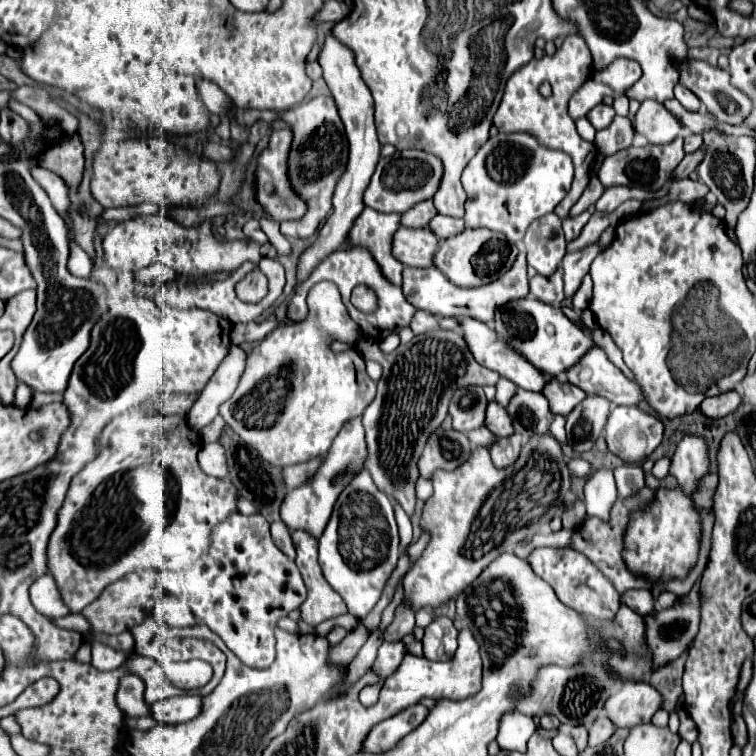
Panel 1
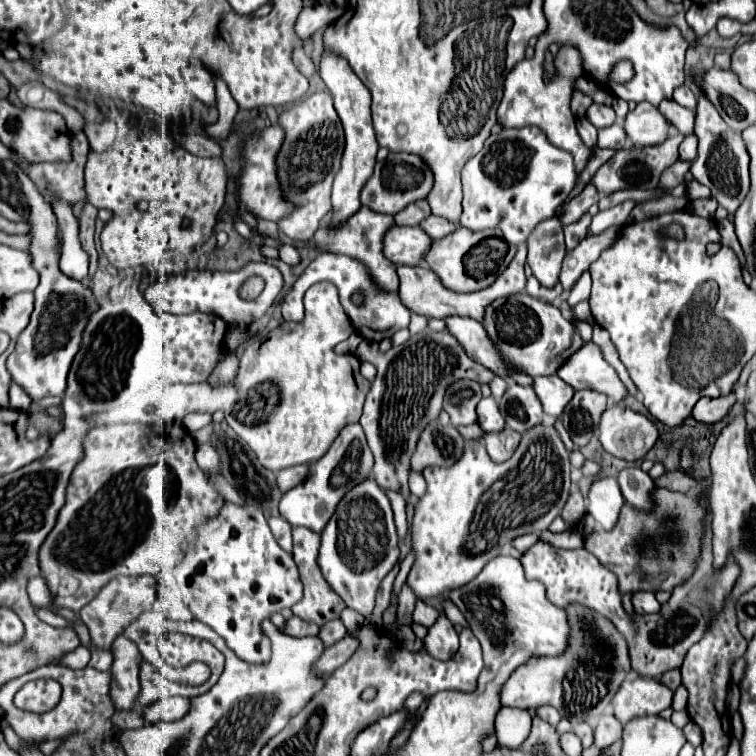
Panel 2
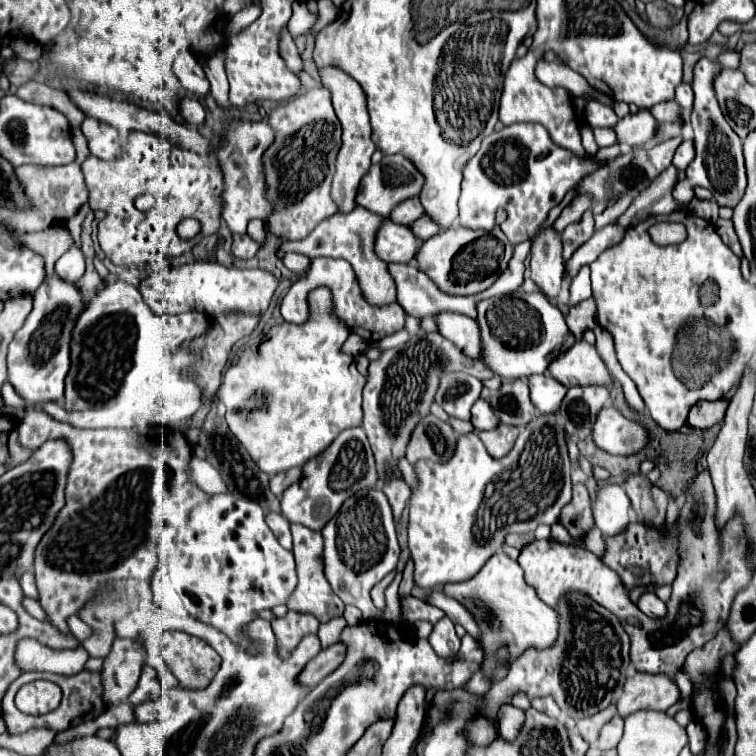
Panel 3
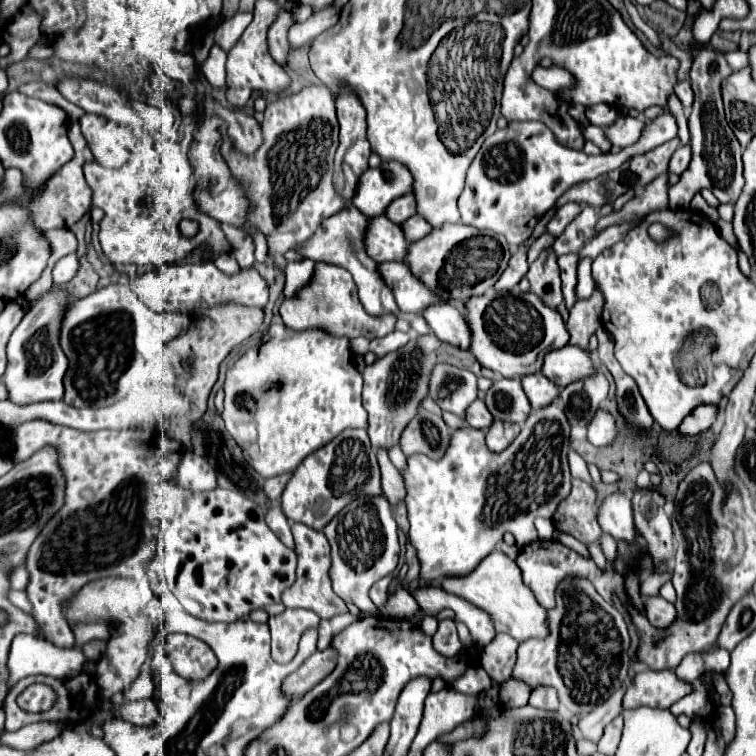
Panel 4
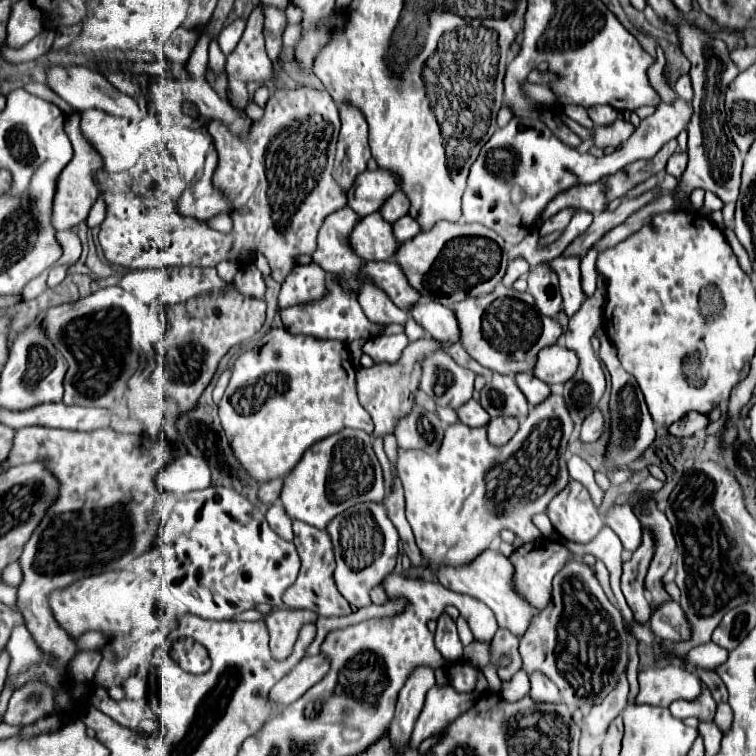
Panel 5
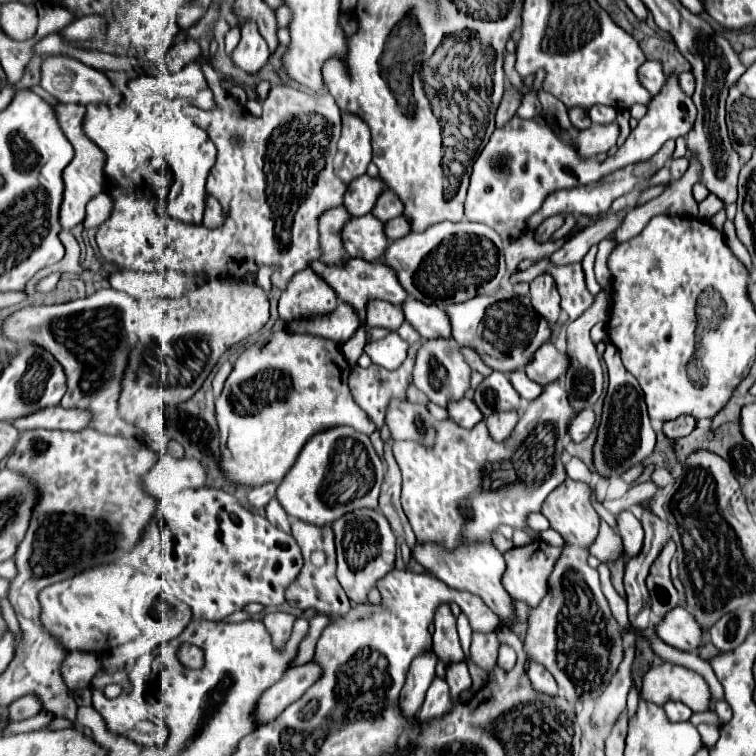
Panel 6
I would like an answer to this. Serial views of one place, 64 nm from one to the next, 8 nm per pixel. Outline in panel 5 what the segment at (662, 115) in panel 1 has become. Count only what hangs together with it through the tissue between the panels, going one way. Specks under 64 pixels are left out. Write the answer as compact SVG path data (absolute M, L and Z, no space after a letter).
M616 120L610 126L594 126L594 136L592 136L592 146L596 148L616 148L620 146L626 138L630 138L630 134L634 132L634 126L630 122L624 120Z

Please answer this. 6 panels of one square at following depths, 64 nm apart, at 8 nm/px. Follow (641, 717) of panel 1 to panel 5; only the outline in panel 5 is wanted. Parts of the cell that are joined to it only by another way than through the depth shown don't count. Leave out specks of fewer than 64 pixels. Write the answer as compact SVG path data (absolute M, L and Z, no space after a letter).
M654 666L638 674L640 692L636 704L668 708L674 700L696 700L702 694L702 682L682 666Z

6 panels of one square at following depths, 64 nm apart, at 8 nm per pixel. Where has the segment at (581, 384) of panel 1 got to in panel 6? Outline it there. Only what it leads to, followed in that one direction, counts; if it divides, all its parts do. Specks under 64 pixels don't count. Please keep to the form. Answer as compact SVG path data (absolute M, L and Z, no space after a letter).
M546 342L534 352L532 360L526 364L524 370L530 380L544 386L546 382L554 382L554 378L564 376L566 366L568 366L566 352L558 352L554 344Z

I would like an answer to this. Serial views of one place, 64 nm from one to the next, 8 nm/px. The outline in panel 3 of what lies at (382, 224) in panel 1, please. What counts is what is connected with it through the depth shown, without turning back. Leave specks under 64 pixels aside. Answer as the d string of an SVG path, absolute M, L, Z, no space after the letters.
M354 206L354 210L350 210L346 214L338 212L330 218L326 218L324 222L320 222L308 238L304 238L300 242L282 244L280 254L298 252L298 254L304 254L308 258L318 258L318 256L342 258L342 260L350 262L366 302L372 306L388 306L388 304L396 302L396 290L394 290L394 280L386 270L388 264L382 262L374 254L374 234L376 234L380 222L382 222L382 216L370 214L368 210L362 210L362 206Z

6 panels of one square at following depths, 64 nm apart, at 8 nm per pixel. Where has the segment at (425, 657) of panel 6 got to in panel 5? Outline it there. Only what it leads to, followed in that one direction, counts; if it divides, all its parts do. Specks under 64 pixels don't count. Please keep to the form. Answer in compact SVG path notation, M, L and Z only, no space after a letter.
M418 666L408 676L404 688L400 690L398 704L396 704L396 716L392 722L390 742L394 746L408 744L408 738L412 736L414 722L418 720L418 712L424 706L426 692L436 684L434 670L430 666Z

